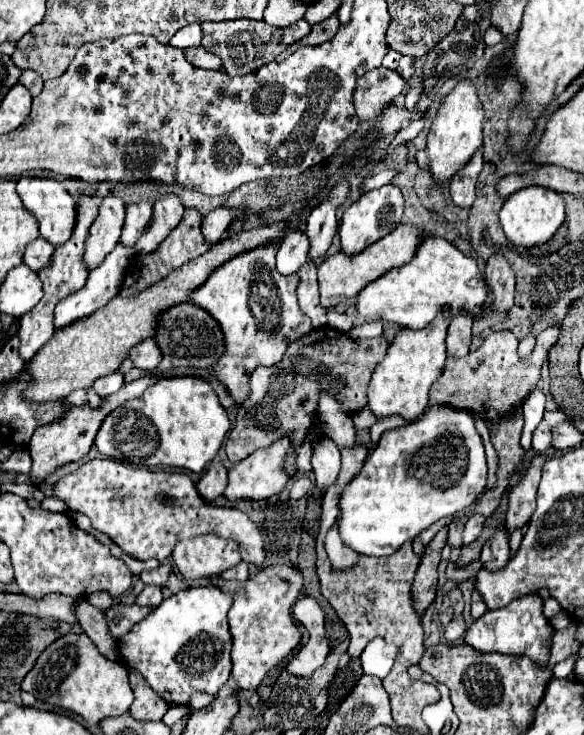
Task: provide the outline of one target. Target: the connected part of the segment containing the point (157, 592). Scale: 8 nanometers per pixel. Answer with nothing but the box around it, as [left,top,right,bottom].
[135,586,163,608]

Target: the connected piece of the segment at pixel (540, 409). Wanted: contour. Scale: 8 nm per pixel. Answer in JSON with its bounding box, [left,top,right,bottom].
[523,390,545,434]

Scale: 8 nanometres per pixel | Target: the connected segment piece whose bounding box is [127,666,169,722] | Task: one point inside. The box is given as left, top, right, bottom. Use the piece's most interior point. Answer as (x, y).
(148, 706)

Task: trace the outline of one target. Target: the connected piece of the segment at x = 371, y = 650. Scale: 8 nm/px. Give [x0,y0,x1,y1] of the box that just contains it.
[361,638,393,678]

